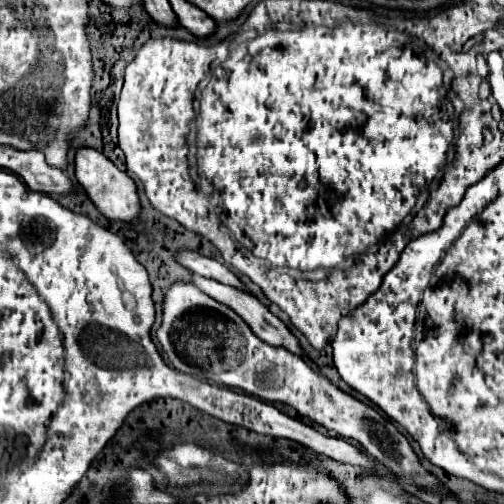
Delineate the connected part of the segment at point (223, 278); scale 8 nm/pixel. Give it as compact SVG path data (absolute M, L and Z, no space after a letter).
M179 251L175 257L177 257L177 261L179 261L183 267L191 269L193 273L197 273L197 275L201 275L201 277L209 277L209 279L215 279L215 281L219 281L219 283L231 285L231 287L235 287L235 289L247 291L247 287L243 285L243 281L241 281L233 271L229 271L223 263L219 263L219 261L207 259L207 257L203 257L203 255L199 255L199 253L193 253L193 251Z

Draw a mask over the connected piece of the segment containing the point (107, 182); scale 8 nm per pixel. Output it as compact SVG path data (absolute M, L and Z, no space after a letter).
M79 147L75 151L75 179L85 189L85 195L93 201L97 211L111 221L137 221L141 215L141 203L137 195L137 185L127 173L119 171L101 151L91 147Z

